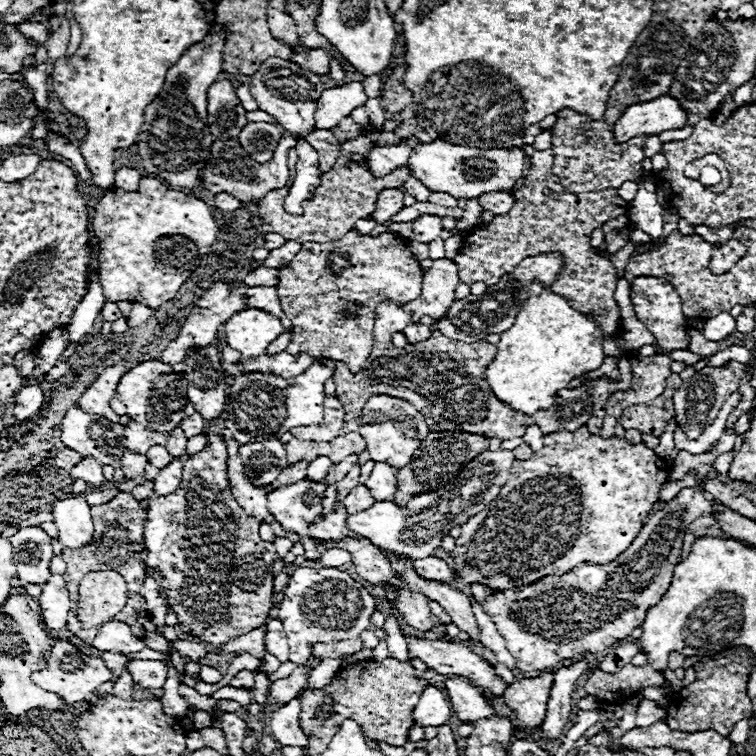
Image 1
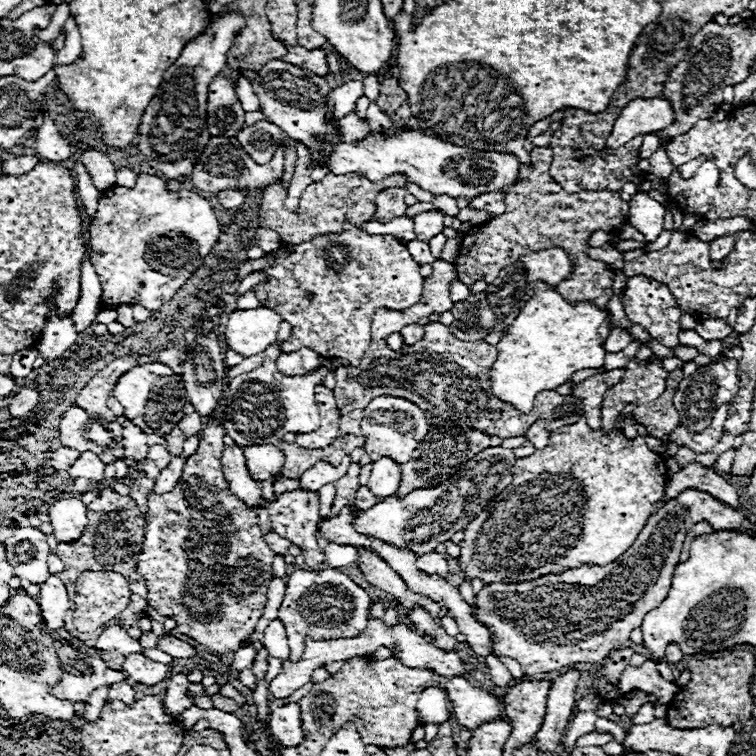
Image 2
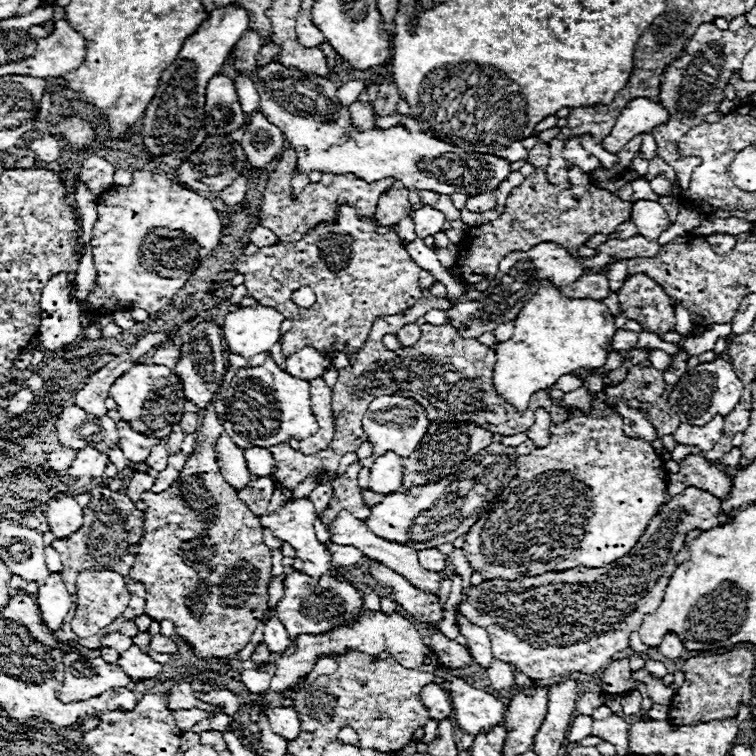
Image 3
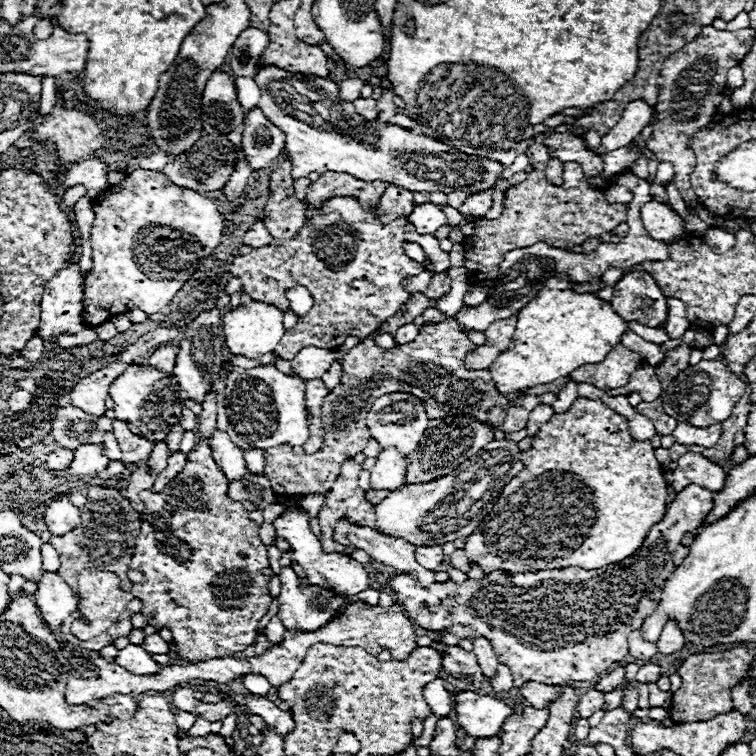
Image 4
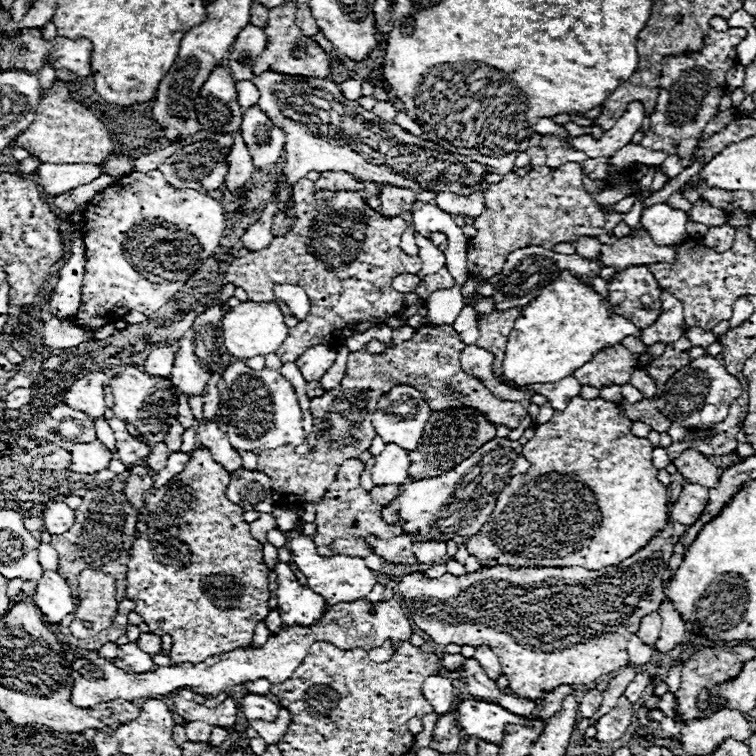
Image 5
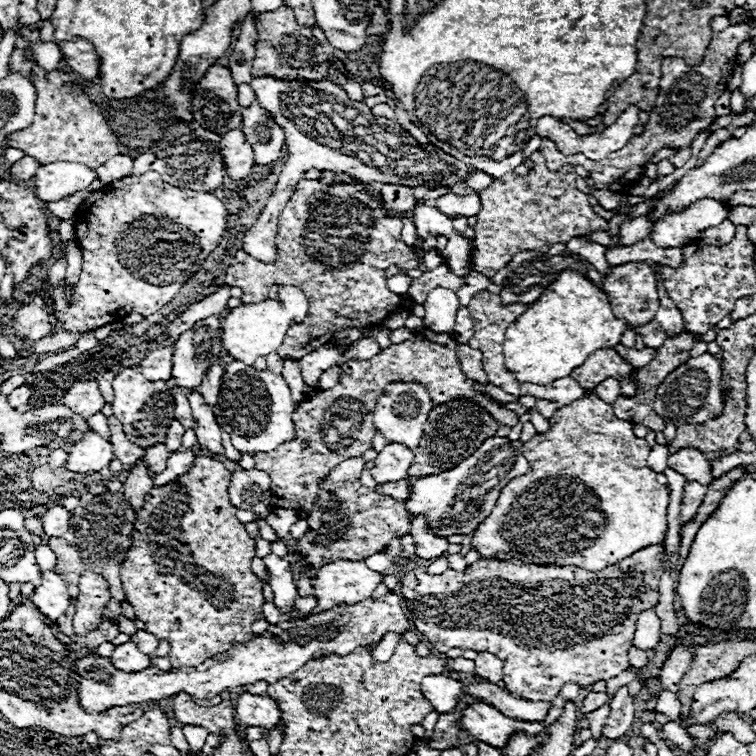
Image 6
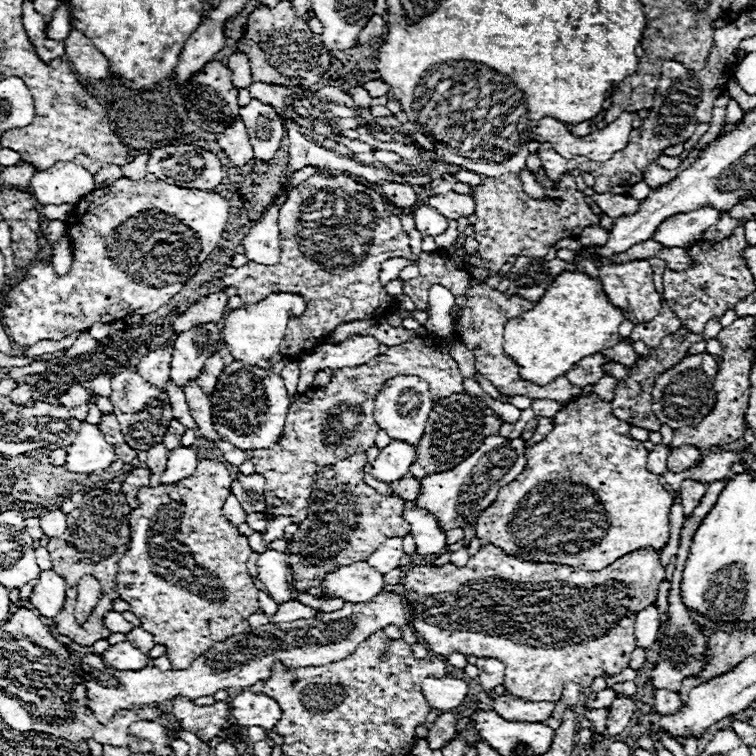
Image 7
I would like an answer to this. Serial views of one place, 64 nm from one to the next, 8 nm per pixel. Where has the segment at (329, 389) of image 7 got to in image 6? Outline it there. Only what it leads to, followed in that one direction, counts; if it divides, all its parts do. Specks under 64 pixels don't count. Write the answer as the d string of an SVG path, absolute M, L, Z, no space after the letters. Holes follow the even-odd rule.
M428 328L422 332L416 332L408 342L392 344L386 348L386 352L376 354L376 358L370 358L368 362L350 362L342 366L340 380L330 390L314 390L306 396L302 404L294 410L294 426L296 426L296 438L280 444L272 452L256 452L254 462L256 470L264 470L272 484L270 494L284 498L288 502L270 502L274 508L286 508L294 510L298 518L306 518L310 514L312 504L316 502L316 496L320 492L320 480L330 474L334 466L340 462L362 456L368 448L372 448L372 438L376 434L376 426L372 418L360 418L364 414L374 412L374 404L378 396L382 394L384 386L392 380L416 380L424 382L428 388L434 406L440 402L448 402L452 398L472 398L474 402L480 402L496 418L500 424L516 426L518 416L510 410L502 410L496 404L490 404L482 394L472 390L472 380L466 378L460 370L458 358L456 358L456 342L448 334L436 334Z

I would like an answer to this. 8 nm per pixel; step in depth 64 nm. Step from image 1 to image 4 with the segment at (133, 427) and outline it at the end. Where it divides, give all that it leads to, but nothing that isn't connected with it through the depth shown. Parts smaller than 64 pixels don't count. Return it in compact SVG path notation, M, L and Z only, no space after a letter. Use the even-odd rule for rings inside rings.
M112 420L112 430L120 444L124 464L138 464L138 462L148 460L148 454L152 452L152 446L154 446L150 440L132 434L128 430L128 424L120 422L120 420Z

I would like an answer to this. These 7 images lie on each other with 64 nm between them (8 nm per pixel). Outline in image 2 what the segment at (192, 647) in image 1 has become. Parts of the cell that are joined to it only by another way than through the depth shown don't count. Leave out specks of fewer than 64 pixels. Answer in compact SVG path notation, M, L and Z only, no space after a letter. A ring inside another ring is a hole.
M160 636L156 648L170 654L172 658L190 658L190 656L194 656L194 648L186 642L182 642L182 640L174 638L174 636Z

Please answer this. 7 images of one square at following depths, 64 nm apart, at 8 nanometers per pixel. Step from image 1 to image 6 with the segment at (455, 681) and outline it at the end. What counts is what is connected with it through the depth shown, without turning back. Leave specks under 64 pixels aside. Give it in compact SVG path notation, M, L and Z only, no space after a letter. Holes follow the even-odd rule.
M482 702L470 704L464 710L462 724L476 740L490 744L490 746L496 746L500 750L506 748L508 740L516 732L524 732L524 734L530 734L530 736L546 736L548 734L546 724L506 718L504 714L500 714L498 710L494 710L488 704L482 704Z

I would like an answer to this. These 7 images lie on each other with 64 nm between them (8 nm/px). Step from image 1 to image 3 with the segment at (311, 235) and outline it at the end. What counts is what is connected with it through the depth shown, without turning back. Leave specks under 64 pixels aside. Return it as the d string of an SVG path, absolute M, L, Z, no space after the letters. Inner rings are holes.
M292 148L282 152L278 168L270 174L268 186L264 192L264 202L260 210L260 224L272 230L280 240L284 242L294 242L300 240L310 228L314 228L318 222L332 222L336 216L336 206L338 204L354 204L360 216L372 216L378 204L378 196L388 190L388 186L394 184L394 178L384 178L378 182L364 182L356 178L354 174L322 174L320 182L310 183L309 188L304 188L300 196L292 196L292 168L296 166L296 152Z

